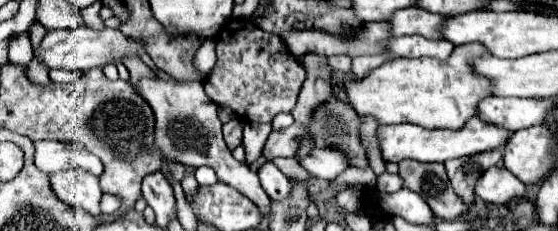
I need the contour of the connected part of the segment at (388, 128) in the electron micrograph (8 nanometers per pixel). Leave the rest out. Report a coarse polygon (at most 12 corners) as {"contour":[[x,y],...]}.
{"contour":[[472,117],[462,129],[380,125],[386,161],[444,163],[502,147],[508,131]]}

